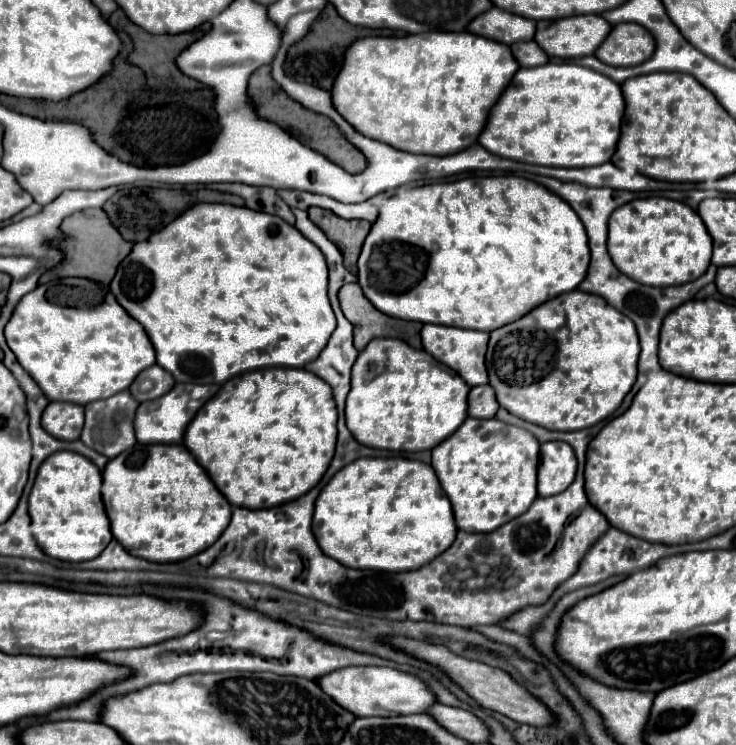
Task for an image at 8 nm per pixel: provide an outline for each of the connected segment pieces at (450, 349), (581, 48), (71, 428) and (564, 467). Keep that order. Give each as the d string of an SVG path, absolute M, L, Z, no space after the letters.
M425 324L421 330L421 340L425 352L433 354L439 362L453 368L469 386L487 384L487 368L485 368L485 350L489 342L489 332L479 330L465 330L465 328L453 328L453 326L437 326L437 324Z
M587 14L561 20L537 22L535 42L557 58L583 58L591 56L597 46L609 36L611 24L603 16Z
M49 402L41 416L41 424L51 436L59 440L77 440L81 436L83 418L85 410L79 404Z
M567 442L541 444L541 464L537 490L539 496L555 496L573 482L577 472L577 458Z

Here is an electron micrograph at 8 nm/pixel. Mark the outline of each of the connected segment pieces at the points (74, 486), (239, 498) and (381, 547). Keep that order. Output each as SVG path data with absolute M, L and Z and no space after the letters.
M57 452L39 466L29 496L29 516L33 536L47 556L63 562L83 562L97 558L107 548L113 534L99 492L101 470L83 454Z
M265 368L227 380L187 426L185 446L233 506L273 508L319 484L335 454L337 410L329 384L303 368Z
M359 458L341 468L321 490L313 532L321 550L343 566L405 572L421 568L449 548L457 524L429 464L407 458Z

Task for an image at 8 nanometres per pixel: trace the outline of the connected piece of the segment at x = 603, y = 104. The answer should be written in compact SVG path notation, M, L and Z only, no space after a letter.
M579 64L519 68L493 106L479 144L489 152L527 164L583 168L611 160L625 114L623 90L611 78Z

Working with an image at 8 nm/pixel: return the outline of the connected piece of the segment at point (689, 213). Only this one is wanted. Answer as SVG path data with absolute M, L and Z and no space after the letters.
M639 198L619 206L609 218L607 250L613 264L647 286L679 286L705 274L711 262L711 236L701 216L687 204L669 198Z

